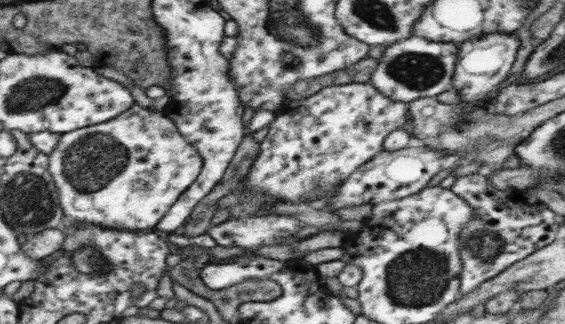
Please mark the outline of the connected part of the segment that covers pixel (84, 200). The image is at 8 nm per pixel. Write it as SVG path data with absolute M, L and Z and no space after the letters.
M137 103L124 114L117 116L115 119L110 119L108 122L92 125L91 127L86 127L76 132L62 134L62 143L60 143L54 153L50 154L50 157L51 172L55 177L56 183L59 185L62 205L68 216L76 220L90 222L96 226L102 226L103 228L114 228L131 232L143 232L144 229L150 229L151 231L153 228L156 228L158 221L168 213L170 207L178 201L178 197L196 181L196 177L198 177L203 166L202 156L200 156L195 146L190 145L186 141L186 138L178 132L177 126L171 121L167 111L153 112L151 109L144 108Z

